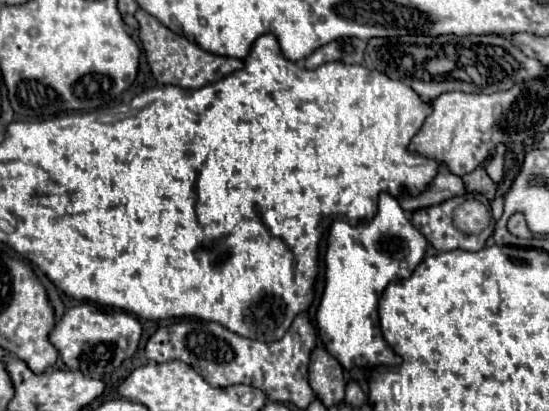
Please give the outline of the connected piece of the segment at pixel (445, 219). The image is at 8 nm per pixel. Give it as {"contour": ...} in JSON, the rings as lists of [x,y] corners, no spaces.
{"contour":[[[465,196],[449,198],[441,204],[415,210],[411,216],[413,226],[423,232],[427,242],[439,252],[447,250],[481,250],[493,232],[493,228],[483,230],[481,234],[463,234],[453,226],[453,210],[465,200]]]}

